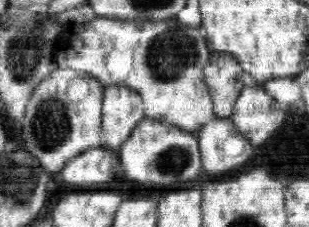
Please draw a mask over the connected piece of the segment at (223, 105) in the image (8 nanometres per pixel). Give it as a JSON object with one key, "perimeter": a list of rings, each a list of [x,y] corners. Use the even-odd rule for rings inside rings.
{"perimeter":[[[214,51],[204,68],[205,84],[209,89],[216,117],[229,118],[234,104],[246,86],[241,77],[244,69],[225,51]]]}

